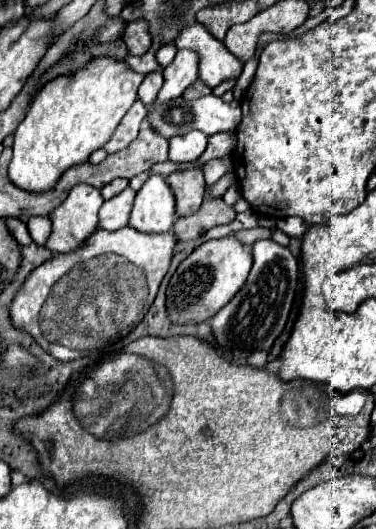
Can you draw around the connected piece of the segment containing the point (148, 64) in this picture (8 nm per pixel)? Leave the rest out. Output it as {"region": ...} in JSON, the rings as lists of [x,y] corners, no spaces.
{"region":[[[159,34],[155,40],[153,40],[152,45],[150,47],[150,51],[146,53],[146,55],[142,55],[142,57],[132,57],[132,55],[128,55],[126,57],[126,65],[132,69],[132,71],[138,71],[138,73],[152,73],[152,71],[156,71],[156,69],[160,69],[160,65],[158,65],[158,61],[156,61],[156,51],[162,47],[161,43],[161,34]]]}

